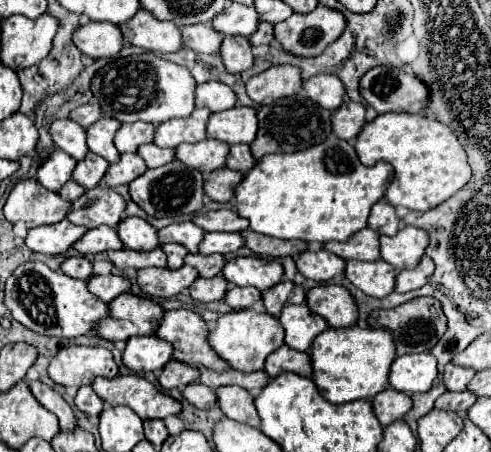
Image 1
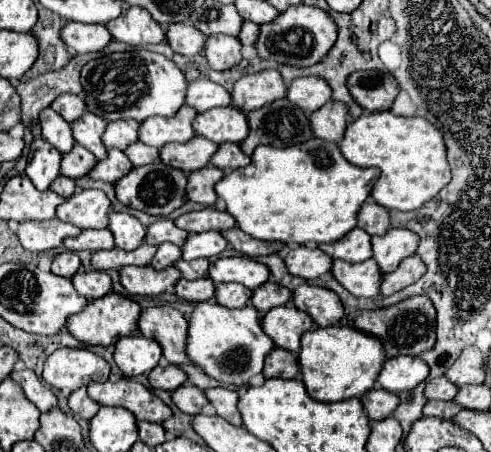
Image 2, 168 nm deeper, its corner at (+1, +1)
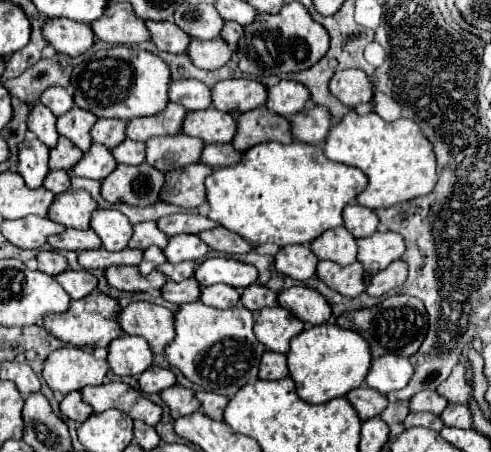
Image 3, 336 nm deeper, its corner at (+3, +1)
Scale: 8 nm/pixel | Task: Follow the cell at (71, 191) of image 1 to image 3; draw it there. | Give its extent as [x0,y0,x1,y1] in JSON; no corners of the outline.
[44,171,70,195]

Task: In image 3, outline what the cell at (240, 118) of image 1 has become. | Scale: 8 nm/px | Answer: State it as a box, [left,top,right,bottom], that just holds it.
[182,109,236,143]

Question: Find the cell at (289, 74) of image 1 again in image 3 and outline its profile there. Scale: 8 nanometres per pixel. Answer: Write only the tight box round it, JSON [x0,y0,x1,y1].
[212,79,268,115]

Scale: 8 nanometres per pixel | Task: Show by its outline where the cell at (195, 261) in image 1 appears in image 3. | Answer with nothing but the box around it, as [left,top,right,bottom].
[156,261,196,281]

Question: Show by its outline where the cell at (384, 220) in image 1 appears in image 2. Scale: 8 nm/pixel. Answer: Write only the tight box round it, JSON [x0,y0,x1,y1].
[356,199,390,235]

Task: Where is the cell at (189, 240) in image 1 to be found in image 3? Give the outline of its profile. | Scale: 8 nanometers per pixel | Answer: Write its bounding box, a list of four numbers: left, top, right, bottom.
[128,221,168,249]

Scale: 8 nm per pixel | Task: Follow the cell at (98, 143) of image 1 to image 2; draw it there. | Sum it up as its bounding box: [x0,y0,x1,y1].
[70,111,106,159]

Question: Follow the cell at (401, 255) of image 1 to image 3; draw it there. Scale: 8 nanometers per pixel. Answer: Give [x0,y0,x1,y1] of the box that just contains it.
[358,231,404,275]

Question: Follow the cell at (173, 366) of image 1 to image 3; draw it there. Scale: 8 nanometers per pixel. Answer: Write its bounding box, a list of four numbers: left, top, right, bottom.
[138,367,176,393]

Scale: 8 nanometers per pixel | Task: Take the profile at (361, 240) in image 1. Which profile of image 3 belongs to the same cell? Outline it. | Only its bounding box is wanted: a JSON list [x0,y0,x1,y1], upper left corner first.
[310,227,356,265]

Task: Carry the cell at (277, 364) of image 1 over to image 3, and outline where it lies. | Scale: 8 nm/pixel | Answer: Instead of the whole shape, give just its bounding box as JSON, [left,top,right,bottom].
[260,351,288,379]

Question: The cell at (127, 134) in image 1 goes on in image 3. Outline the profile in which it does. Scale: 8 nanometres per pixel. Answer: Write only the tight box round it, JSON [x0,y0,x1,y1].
[92,119,126,149]

